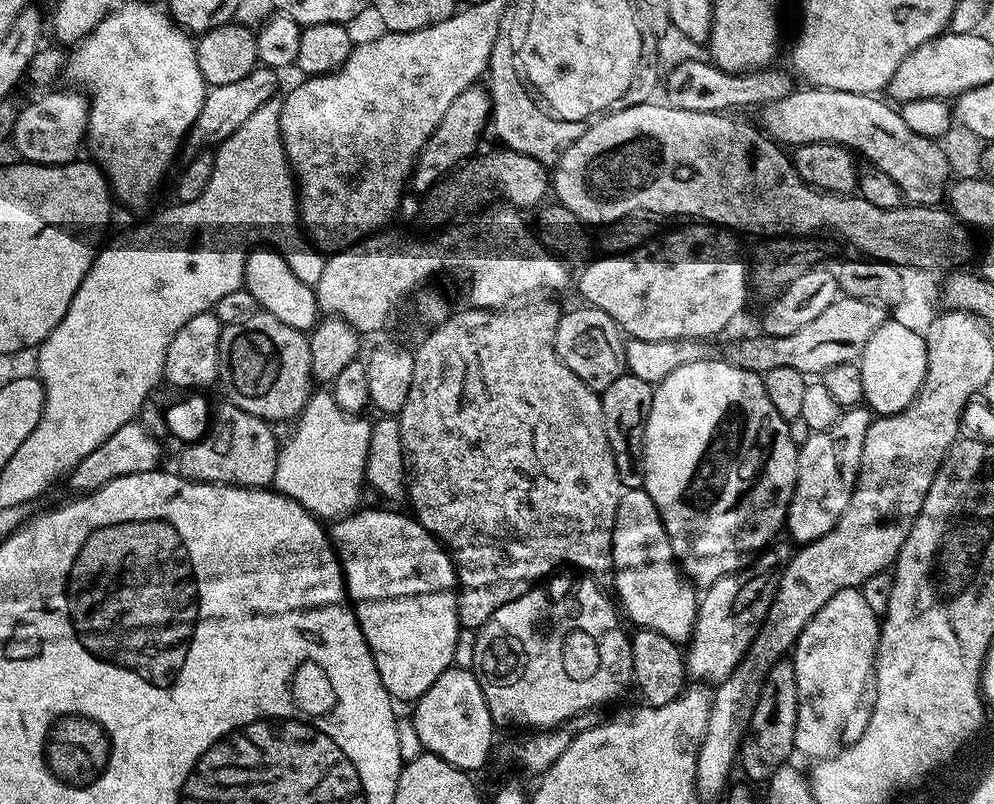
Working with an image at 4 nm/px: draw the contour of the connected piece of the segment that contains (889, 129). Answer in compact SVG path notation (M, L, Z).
M800 86L787 96L763 105L759 109L758 124L781 146L814 142L845 146L860 144L861 152L876 163L875 167L898 182L905 201L916 206L935 205L936 196L945 195L950 180L945 145L939 139L915 133L903 120L901 113L891 108L893 105L887 99L880 99L884 98L867 92Z

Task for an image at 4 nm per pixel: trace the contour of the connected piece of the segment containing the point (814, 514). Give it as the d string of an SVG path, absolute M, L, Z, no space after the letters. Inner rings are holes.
M867 406L841 411L838 422L834 422L832 428L827 432L811 433L807 442L799 445L796 454L796 485L786 517L786 532L792 535L790 540L793 545L818 542L822 534L830 534L838 518L842 518L846 506L850 506L850 498L860 473L866 430L870 430L873 419L874 413Z

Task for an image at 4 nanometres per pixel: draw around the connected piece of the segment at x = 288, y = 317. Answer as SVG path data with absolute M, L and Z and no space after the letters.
M271 246L253 247L246 259L244 259L244 283L242 287L252 295L257 309L274 314L274 318L278 318L278 322L286 322L286 326L294 326L294 330L303 333L307 333L316 327L318 323L318 309L316 307L315 287L302 282L302 278L298 278L298 274L294 274L294 270L290 270L288 260L284 257L283 252Z

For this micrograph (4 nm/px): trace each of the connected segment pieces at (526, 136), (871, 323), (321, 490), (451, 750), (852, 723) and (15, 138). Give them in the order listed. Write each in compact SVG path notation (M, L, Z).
M498 36L494 42L492 61L488 63L487 79L492 79L490 91L492 93L492 115L490 117L491 131L496 131L496 136L501 140L503 147L510 152L530 154L530 158L538 158L546 166L555 165L560 156L568 148L568 124L556 124L556 120L544 120L536 108L532 108L532 100L524 96L524 88L516 84L516 68L512 68L512 52L508 52L508 36Z
M839 295L818 318L806 322L806 326L798 326L794 334L781 336L744 336L737 344L732 344L726 353L729 364L736 364L742 370L763 374L770 370L790 366L790 370L798 370L805 374L822 374L830 370L838 362L856 362L866 350L866 342L882 326L886 319L886 310L881 304L864 302L862 298L850 298Z
M313 391L297 419L292 436L279 447L273 489L297 501L319 519L335 522L361 505L371 421L351 416L334 402L331 391Z
M453 666L434 678L434 686L415 701L415 721L420 743L431 755L450 762L450 766L461 768L463 772L476 774L492 752L494 723L479 678L475 671L467 670Z
M847 588L834 594L804 627L790 653L798 682L795 751L804 756L827 758L839 752L844 736L859 736L866 723L864 695L869 695L874 680L881 621L862 593L860 588Z
M48 90L37 98L33 104L28 104L19 109L14 122L14 130L10 141L11 147L16 147L16 152L21 161L30 164L71 164L81 155L80 144L85 143L88 134L88 101L79 91L56 92Z

